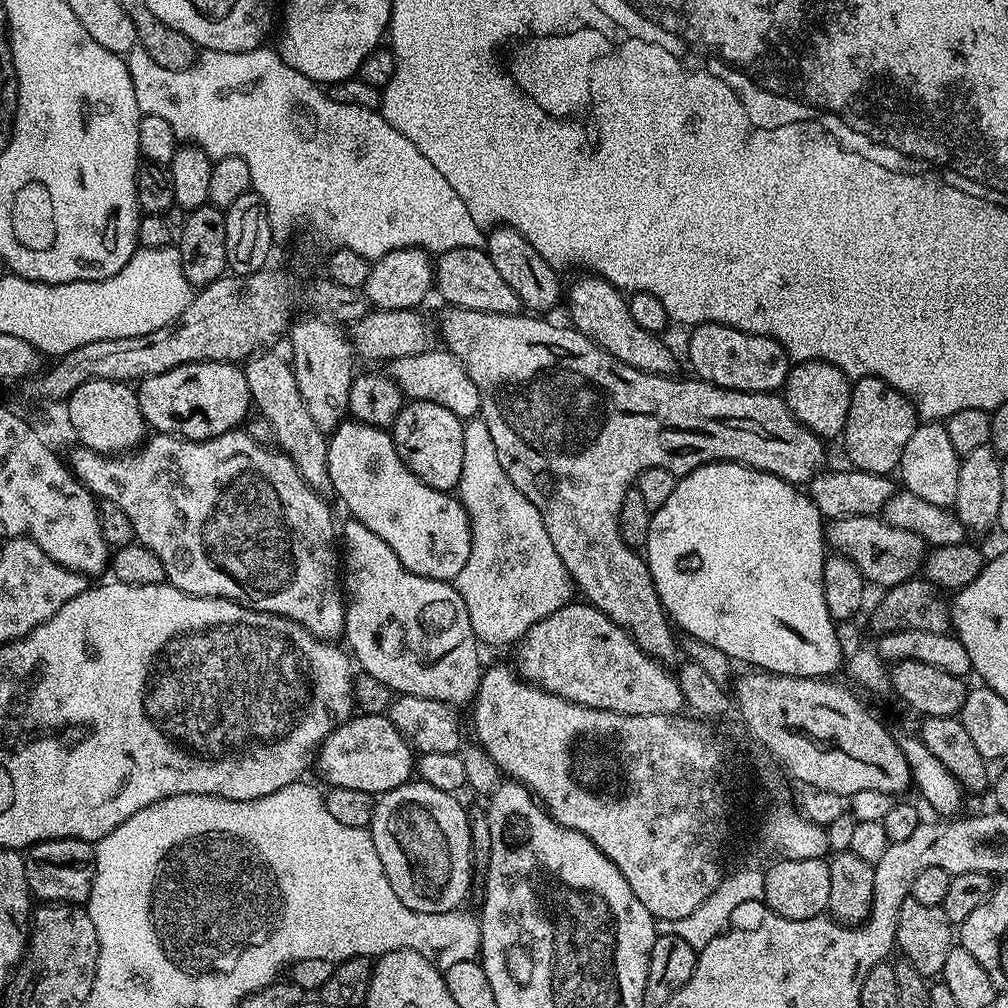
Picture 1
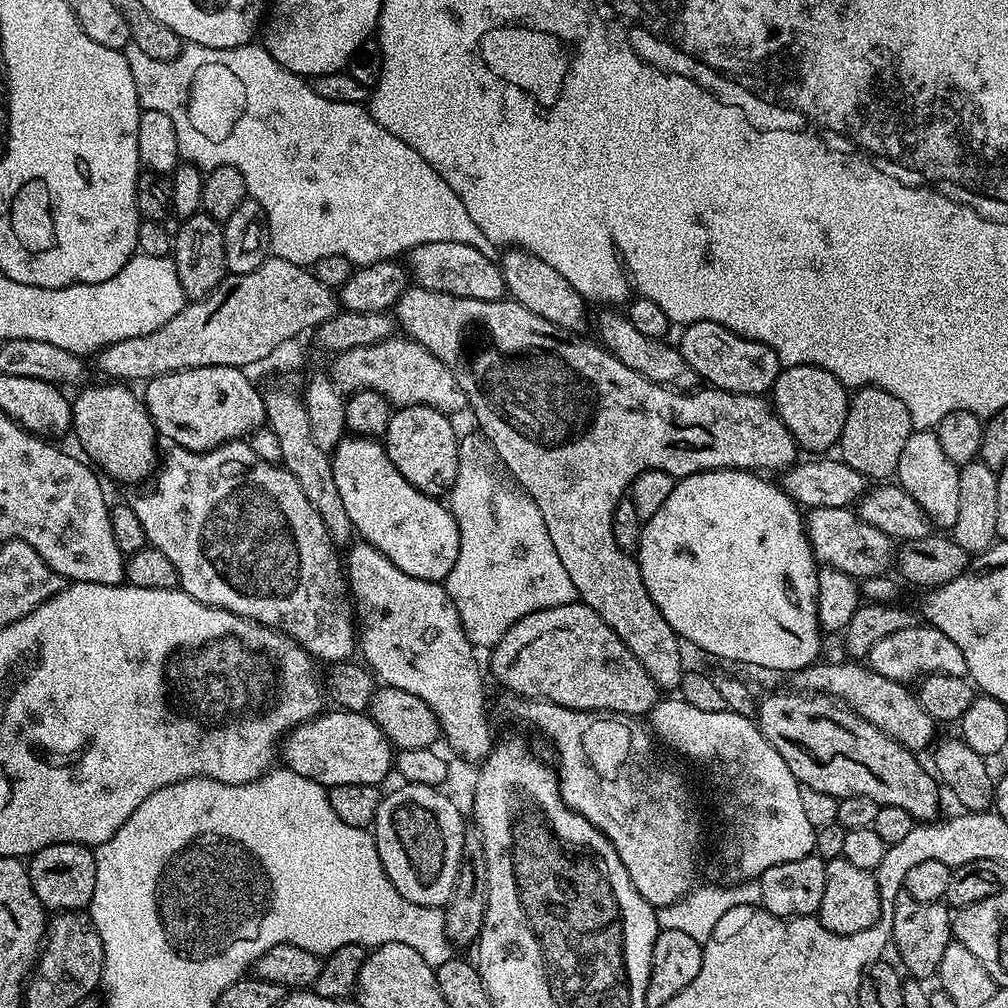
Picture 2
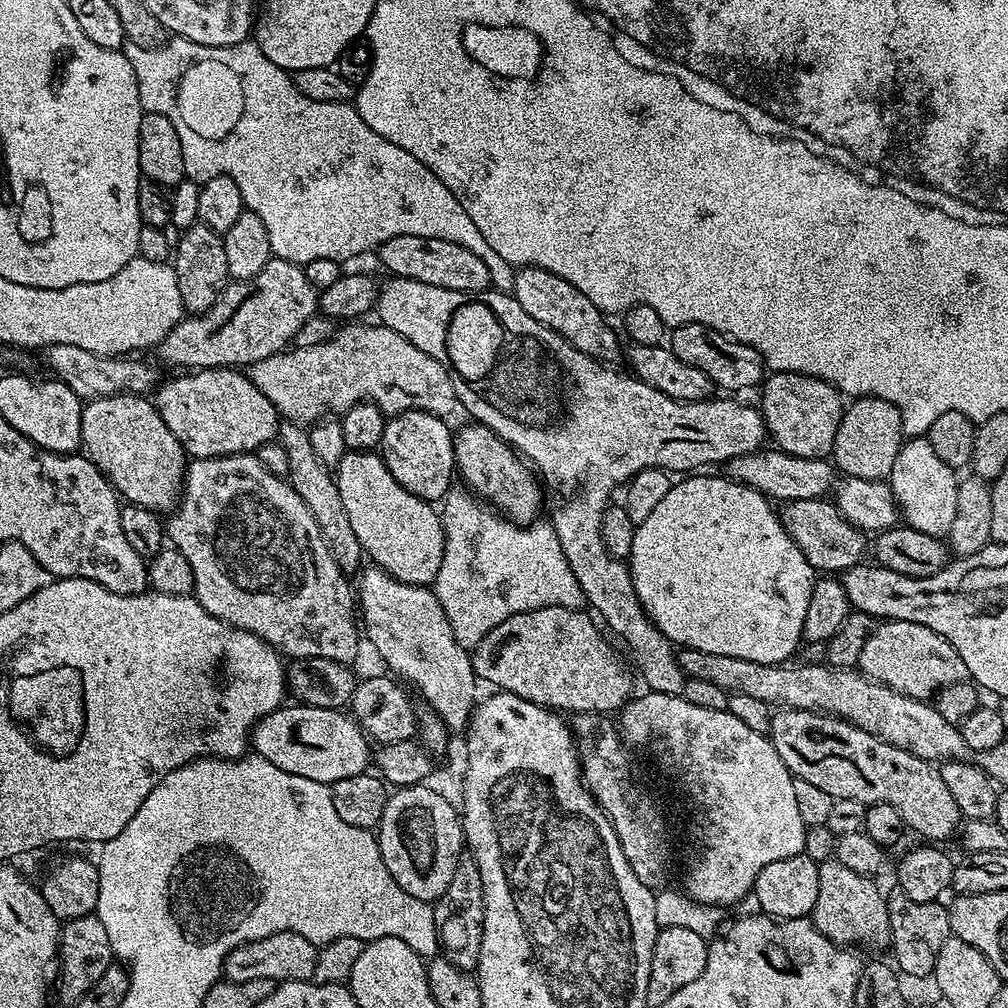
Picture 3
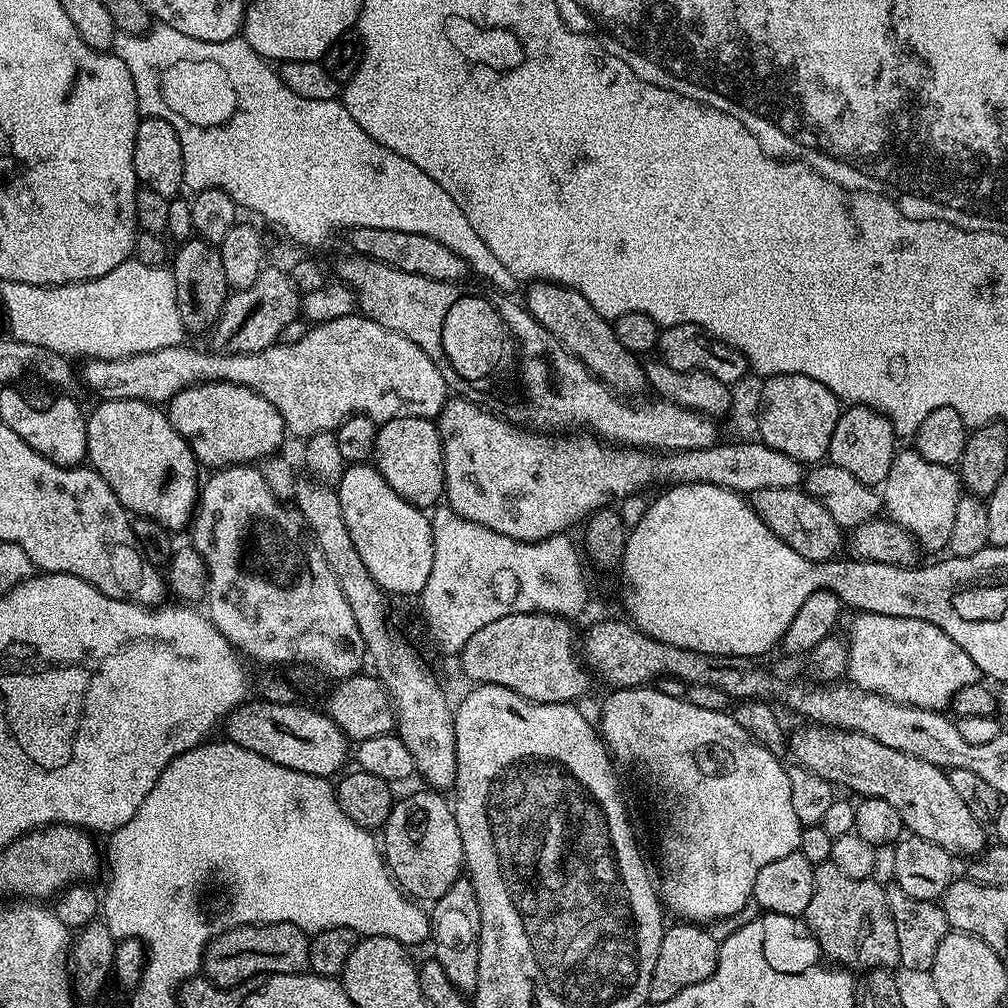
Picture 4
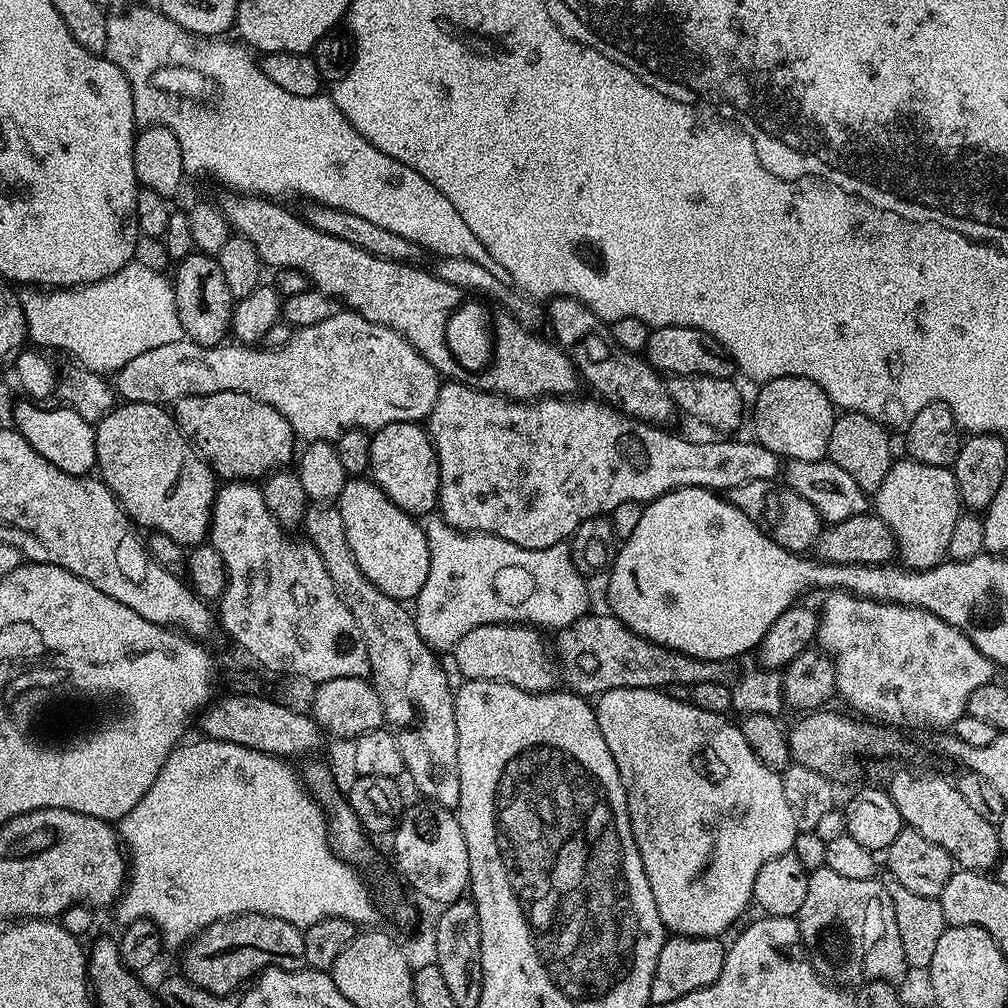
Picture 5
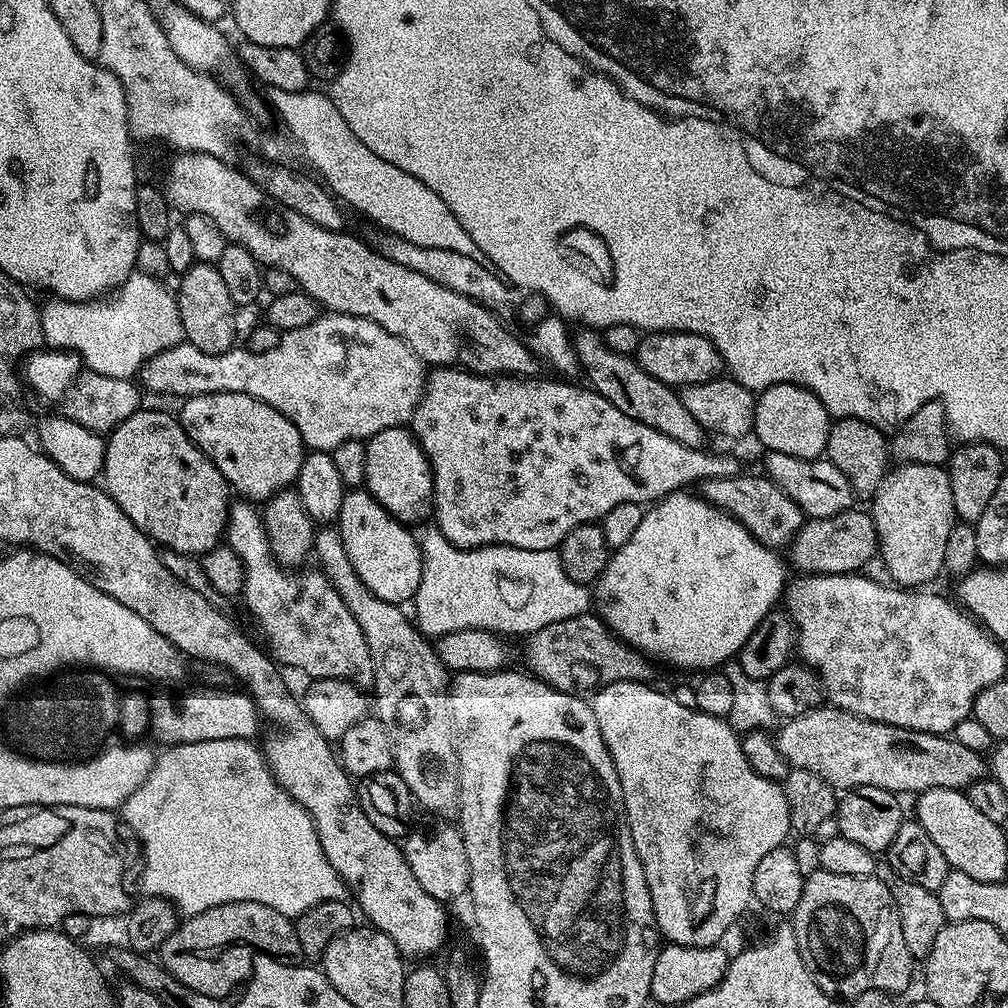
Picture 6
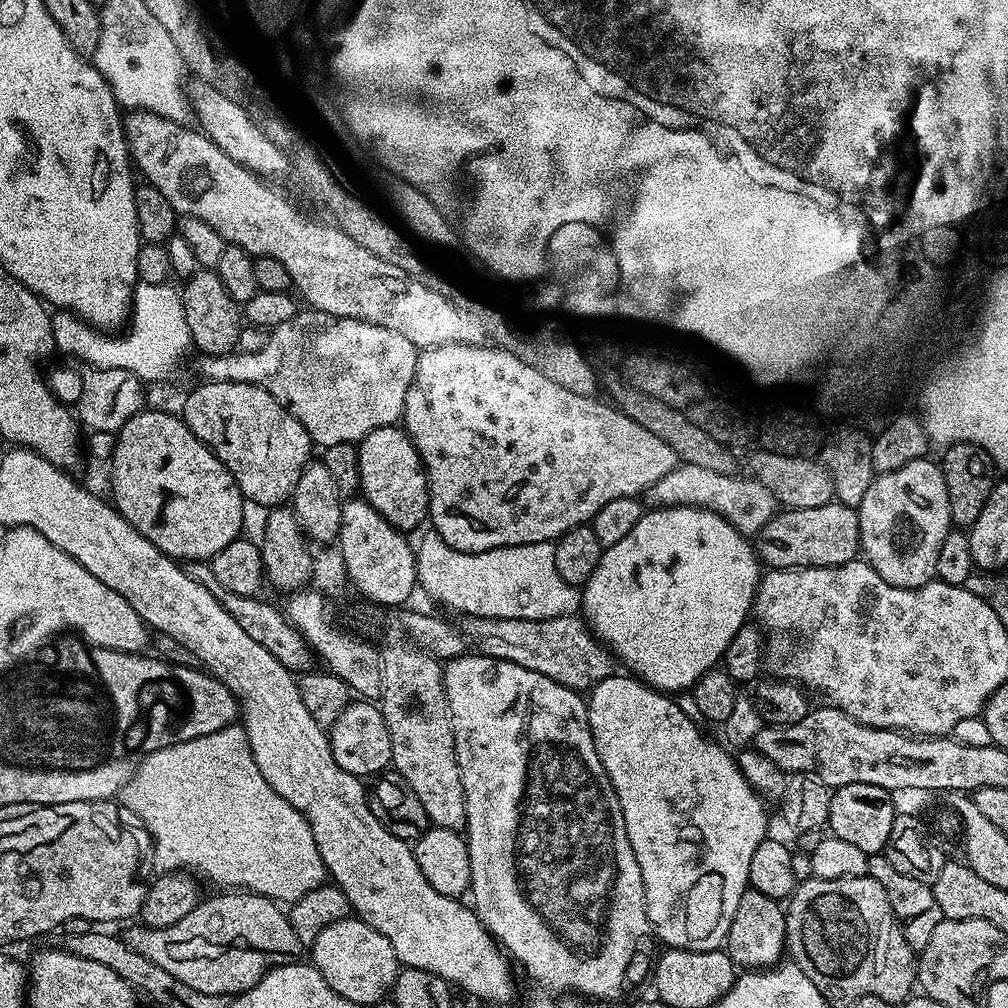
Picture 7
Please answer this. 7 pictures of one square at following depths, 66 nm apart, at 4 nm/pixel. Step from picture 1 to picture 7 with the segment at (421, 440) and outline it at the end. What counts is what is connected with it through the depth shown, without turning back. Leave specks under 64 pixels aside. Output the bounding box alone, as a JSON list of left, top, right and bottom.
[358,424,428,534]

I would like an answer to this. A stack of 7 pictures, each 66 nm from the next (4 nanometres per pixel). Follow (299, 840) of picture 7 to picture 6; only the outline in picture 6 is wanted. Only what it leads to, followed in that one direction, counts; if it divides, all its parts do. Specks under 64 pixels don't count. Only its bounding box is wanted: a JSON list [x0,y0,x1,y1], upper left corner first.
[122,738,346,918]

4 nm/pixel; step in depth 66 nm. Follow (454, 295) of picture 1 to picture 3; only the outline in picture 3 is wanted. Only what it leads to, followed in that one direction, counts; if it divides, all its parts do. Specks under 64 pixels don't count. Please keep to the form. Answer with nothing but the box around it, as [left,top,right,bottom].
[378,234,492,292]

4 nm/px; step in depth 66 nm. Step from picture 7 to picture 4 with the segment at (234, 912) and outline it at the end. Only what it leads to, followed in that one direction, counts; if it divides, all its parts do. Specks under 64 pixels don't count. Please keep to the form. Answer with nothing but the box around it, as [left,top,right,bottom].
[202,922,309,988]

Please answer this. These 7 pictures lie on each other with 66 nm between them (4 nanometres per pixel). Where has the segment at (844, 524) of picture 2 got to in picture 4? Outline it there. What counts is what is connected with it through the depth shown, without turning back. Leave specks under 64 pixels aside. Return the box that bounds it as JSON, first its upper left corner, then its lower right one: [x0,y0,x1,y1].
[750,488,846,564]

